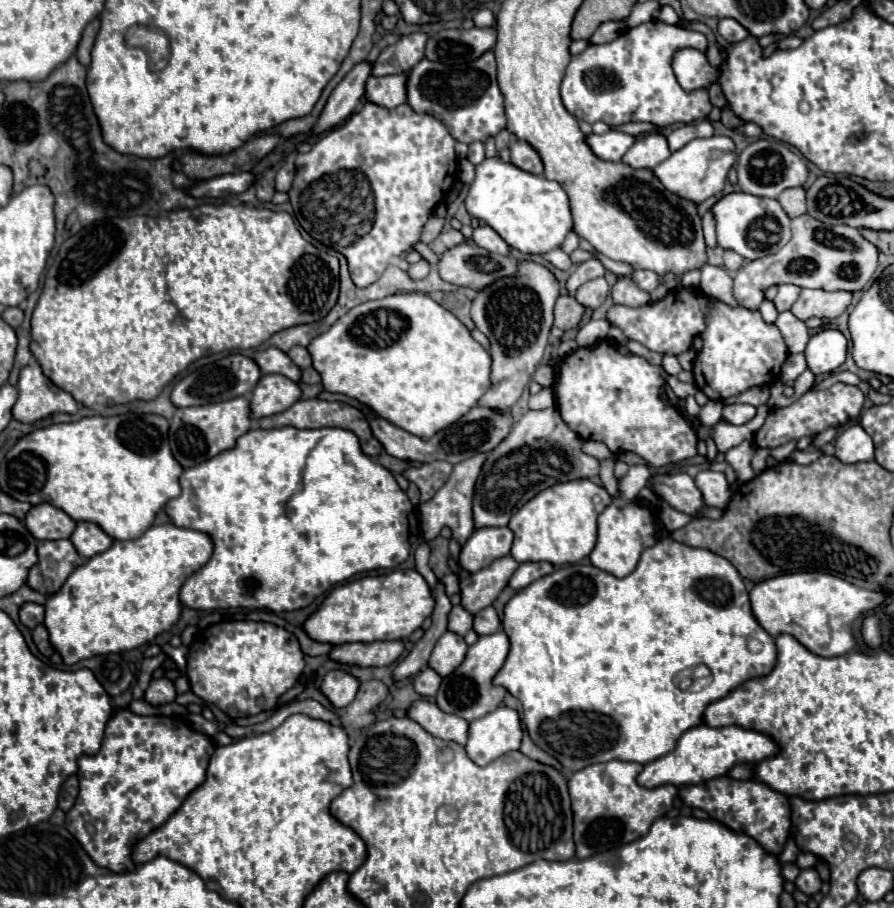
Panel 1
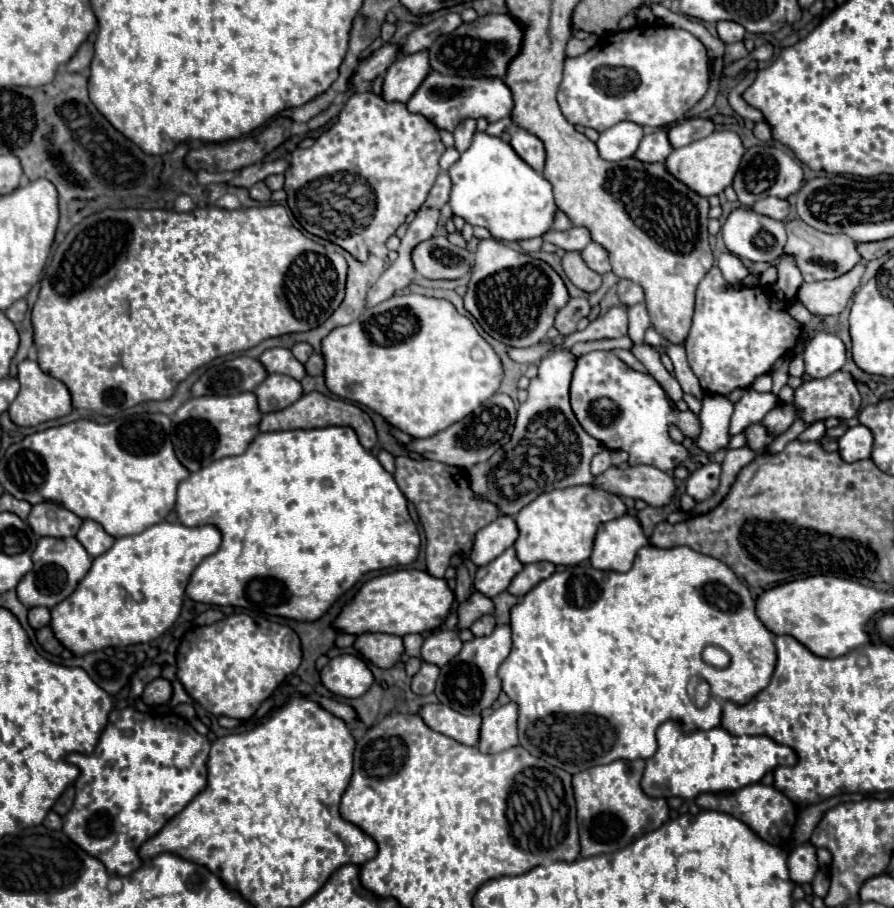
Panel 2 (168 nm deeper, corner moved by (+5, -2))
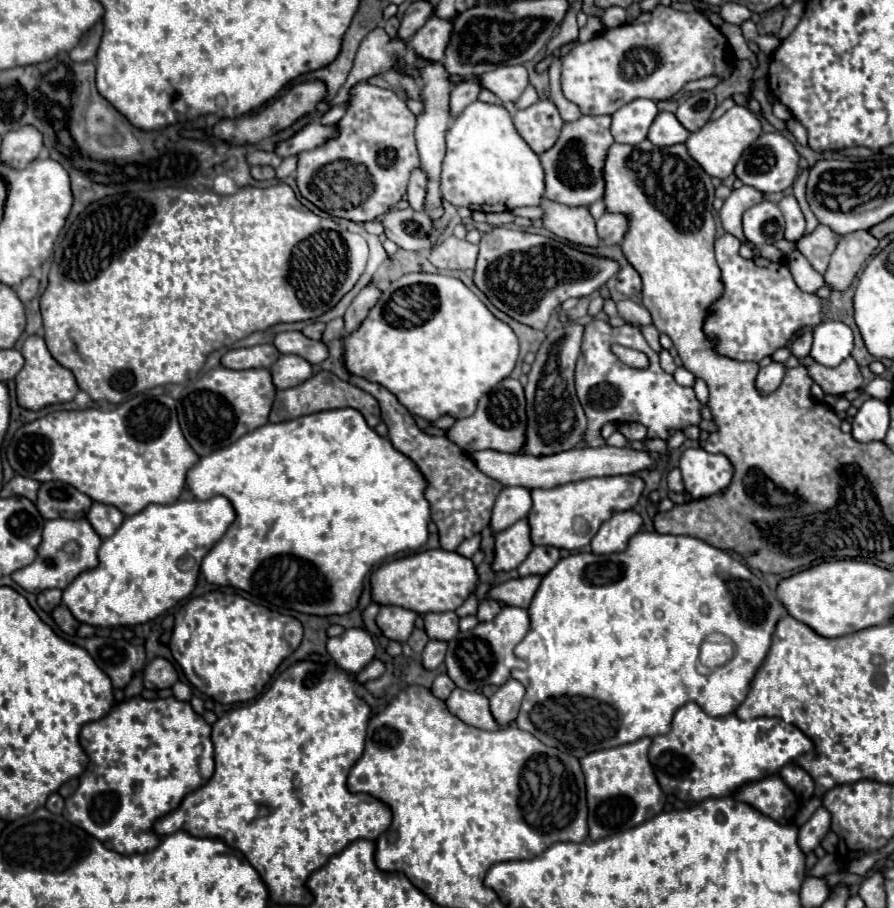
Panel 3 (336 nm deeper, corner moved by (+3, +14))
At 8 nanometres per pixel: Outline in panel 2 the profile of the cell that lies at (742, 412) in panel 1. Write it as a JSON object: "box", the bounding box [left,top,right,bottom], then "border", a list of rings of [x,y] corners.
{"box":[731,388,779,434],"border":[[[747,388],[741,400],[735,404],[735,412],[731,416],[731,434],[743,432],[749,424],[757,424],[763,416],[779,404],[779,398],[773,394],[759,394],[753,388]]]}

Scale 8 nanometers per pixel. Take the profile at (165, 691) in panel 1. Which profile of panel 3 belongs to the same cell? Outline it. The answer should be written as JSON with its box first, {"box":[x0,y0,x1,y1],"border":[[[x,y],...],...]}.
{"box":[143,658,179,690],"border":[[[155,658],[143,668],[143,682],[147,688],[153,688],[153,690],[171,688],[177,680],[179,680],[179,674],[175,666],[165,658]]]}

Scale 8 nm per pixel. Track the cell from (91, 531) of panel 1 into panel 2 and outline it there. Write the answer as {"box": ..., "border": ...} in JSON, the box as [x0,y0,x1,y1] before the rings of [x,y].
{"box":[77,520,115,558],"border":[[[85,520],[77,532],[77,540],[83,544],[83,548],[87,550],[87,554],[91,558],[101,556],[105,550],[111,548],[111,544],[115,542],[113,536],[109,536],[97,522],[93,520]]]}

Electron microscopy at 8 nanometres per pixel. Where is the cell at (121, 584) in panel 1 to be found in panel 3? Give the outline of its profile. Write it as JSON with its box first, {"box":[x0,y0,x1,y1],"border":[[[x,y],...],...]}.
{"box":[63,496,235,626],"border":[[[213,496],[209,500],[179,500],[167,506],[149,504],[145,510],[127,516],[119,530],[103,540],[99,548],[99,566],[79,574],[63,590],[63,604],[79,622],[91,626],[129,626],[155,620],[193,592],[201,560],[221,540],[233,520],[235,508],[225,496]]]}

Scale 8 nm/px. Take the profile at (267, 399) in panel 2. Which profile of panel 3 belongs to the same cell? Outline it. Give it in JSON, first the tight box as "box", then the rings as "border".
{"box":[269,354,313,390],"border":[[[295,354],[279,356],[279,360],[269,370],[273,374],[273,384],[279,390],[293,388],[293,386],[305,382],[307,378],[311,378],[311,374],[313,374],[311,364]]]}

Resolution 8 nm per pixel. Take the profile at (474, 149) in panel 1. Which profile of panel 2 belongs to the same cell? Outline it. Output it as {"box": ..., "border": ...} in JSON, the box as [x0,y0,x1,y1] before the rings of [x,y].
{"box":[453,120,475,152],"border":[[[463,120],[455,132],[453,132],[453,138],[455,138],[455,148],[457,152],[465,152],[465,148],[469,148],[471,140],[473,140],[473,132],[475,132],[475,120]]]}

